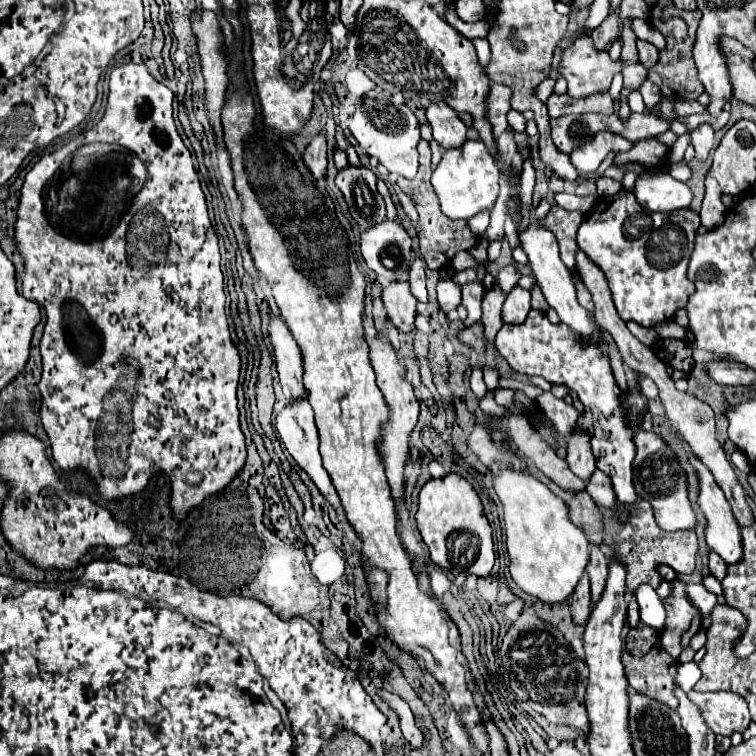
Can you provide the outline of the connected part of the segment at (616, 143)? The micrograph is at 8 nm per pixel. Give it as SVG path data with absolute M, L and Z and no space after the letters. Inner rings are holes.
M600 132L588 144L574 150L570 154L570 160L578 168L580 174L590 174L590 172L598 170L598 166L602 164L602 160L606 158L608 152L620 154L630 148L632 148L632 142L626 140L624 136L612 134L612 132Z

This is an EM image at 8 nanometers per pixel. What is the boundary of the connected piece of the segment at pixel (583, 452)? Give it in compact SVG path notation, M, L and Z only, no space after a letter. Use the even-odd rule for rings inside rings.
M578 428L576 432L570 434L568 446L566 446L566 462L568 462L570 470L582 480L588 480L590 474L596 470L596 462L594 462L592 448L588 444L586 430Z

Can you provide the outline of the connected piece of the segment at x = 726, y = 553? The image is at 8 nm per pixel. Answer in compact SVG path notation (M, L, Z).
M688 452L688 460L690 464L694 466L696 470L696 476L698 476L698 506L700 510L704 512L704 518L706 518L706 530L704 530L704 538L706 538L706 544L716 552L720 554L722 560L726 560L728 564L732 562L738 562L742 558L742 538L740 538L740 528L738 528L738 522L724 498L724 492L720 490L720 486L716 484L716 480L712 478L712 472L700 462L700 458L696 458L696 454Z

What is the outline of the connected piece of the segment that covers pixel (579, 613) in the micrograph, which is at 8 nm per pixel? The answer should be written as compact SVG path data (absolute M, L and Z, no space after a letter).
M584 574L584 578L578 582L576 590L572 592L570 610L572 610L572 618L576 624L586 622L586 618L590 614L590 580L588 580L588 574Z

